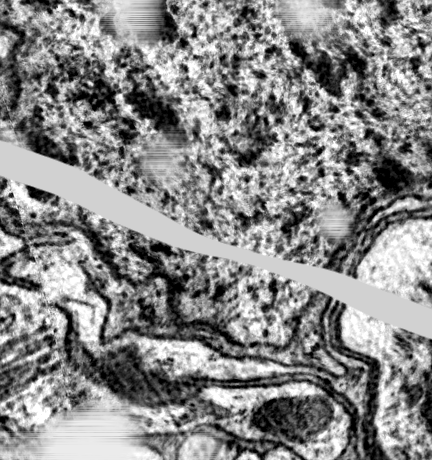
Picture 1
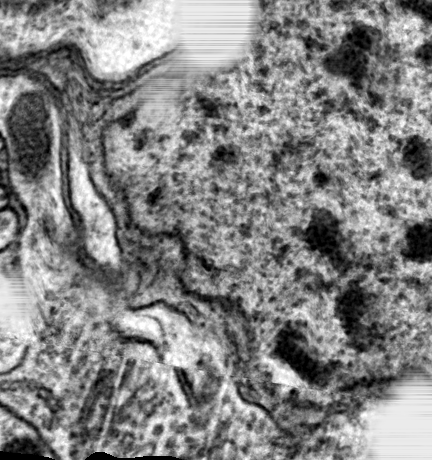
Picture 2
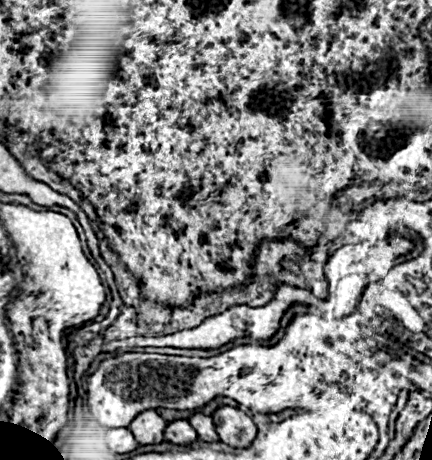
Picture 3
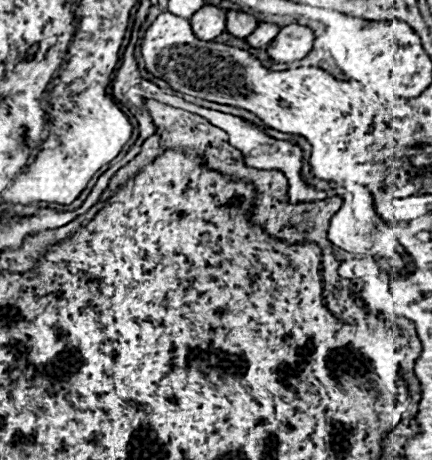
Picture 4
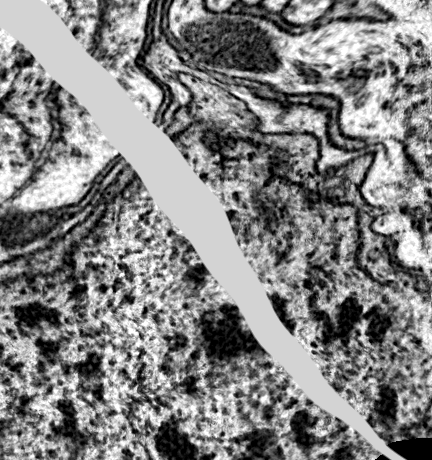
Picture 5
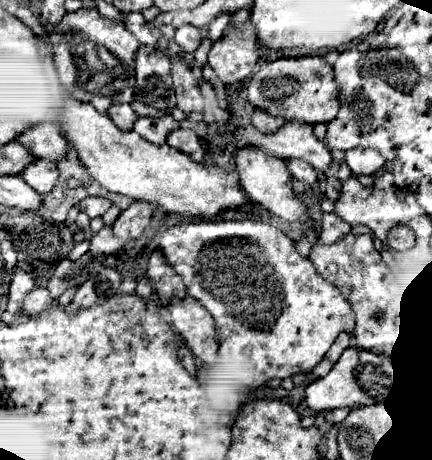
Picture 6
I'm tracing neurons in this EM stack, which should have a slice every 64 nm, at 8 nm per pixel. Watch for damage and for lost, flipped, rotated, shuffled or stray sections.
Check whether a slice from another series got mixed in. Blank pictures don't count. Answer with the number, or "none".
6

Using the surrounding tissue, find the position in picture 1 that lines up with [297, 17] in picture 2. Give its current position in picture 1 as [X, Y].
[387, 119]

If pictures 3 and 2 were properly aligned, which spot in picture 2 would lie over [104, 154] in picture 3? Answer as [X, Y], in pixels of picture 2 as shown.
[251, 70]

